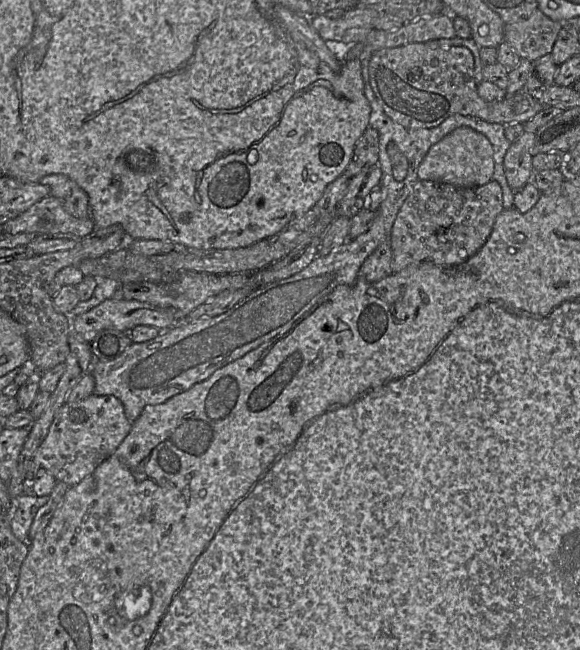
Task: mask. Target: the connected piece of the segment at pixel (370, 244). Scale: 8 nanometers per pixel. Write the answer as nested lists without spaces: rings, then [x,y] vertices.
[[[371,226],[365,233],[353,240],[349,239],[345,244],[333,249],[328,255],[317,255],[306,268],[296,274],[263,285],[252,291],[247,297],[223,314],[188,323],[182,322],[168,330],[161,331],[154,339],[142,343],[132,343],[113,360],[94,360],[90,369],[90,374],[95,379],[93,394],[115,396],[123,404],[127,419],[132,423],[135,422],[146,405],[157,405],[166,402],[173,396],[188,390],[196,383],[206,380],[219,368],[242,358],[261,344],[284,334],[296,326],[335,287],[346,285],[352,279],[354,284],[358,278],[358,275],[354,275],[354,272],[385,241],[381,239],[381,232],[376,234],[375,228],[372,229]]]

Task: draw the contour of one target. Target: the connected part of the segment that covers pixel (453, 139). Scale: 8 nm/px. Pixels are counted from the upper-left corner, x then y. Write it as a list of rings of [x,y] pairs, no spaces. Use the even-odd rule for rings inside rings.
[[[459,127],[429,149],[418,168],[418,178],[456,187],[482,186],[493,180],[493,156],[493,146],[485,135],[469,127]]]

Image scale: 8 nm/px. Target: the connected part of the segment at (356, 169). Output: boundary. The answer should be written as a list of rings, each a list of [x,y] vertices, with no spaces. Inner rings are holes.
[[[370,125],[356,142],[354,152],[344,173],[351,179],[364,168],[378,164],[379,134]]]

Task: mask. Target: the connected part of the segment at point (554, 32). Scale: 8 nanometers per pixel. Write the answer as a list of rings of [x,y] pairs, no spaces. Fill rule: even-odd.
[[[538,8],[527,20],[505,24],[505,41],[521,59],[534,62],[552,53],[562,27]]]

